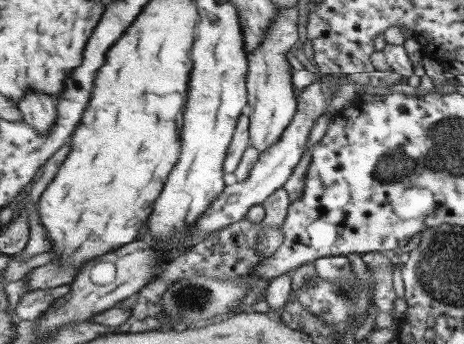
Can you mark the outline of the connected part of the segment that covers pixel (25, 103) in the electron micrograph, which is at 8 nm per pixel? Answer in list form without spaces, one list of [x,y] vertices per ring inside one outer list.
[[[28,91],[24,99],[17,105],[23,114],[23,121],[27,122],[38,133],[50,131],[58,120],[58,101],[55,95],[42,91]]]

